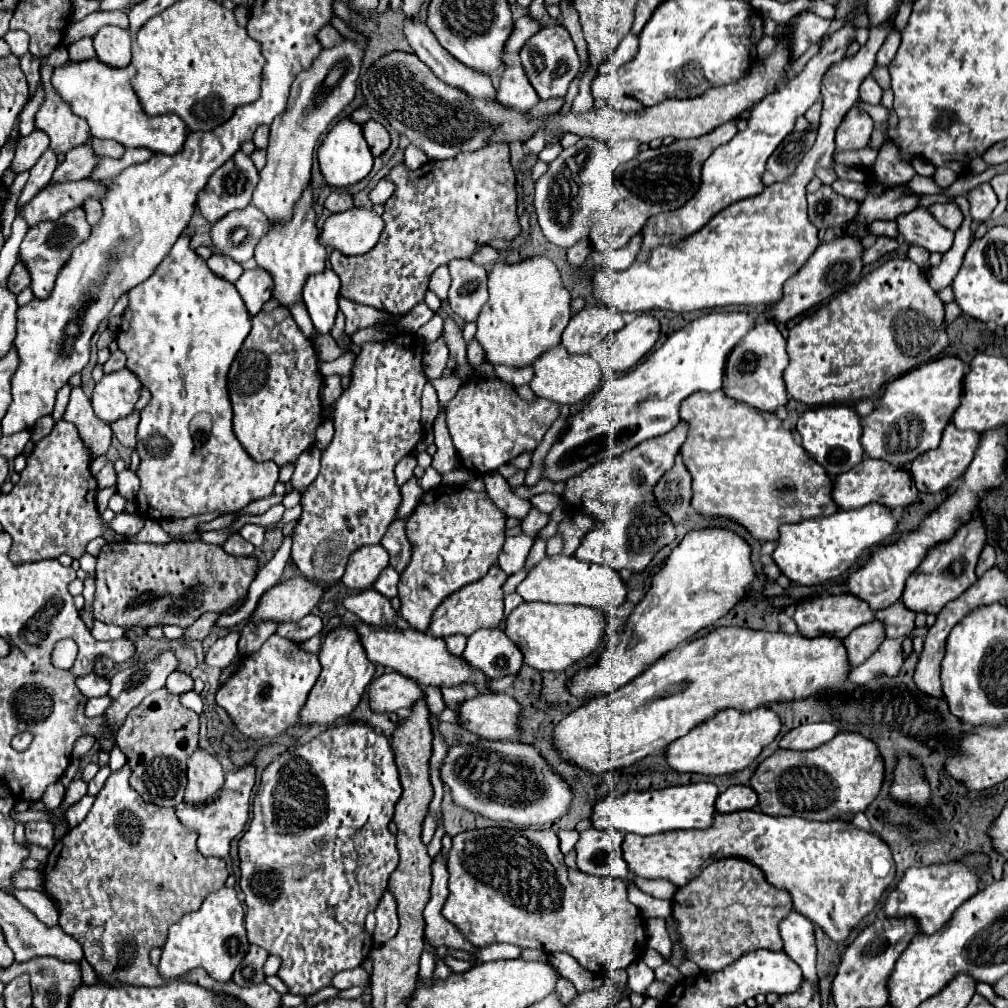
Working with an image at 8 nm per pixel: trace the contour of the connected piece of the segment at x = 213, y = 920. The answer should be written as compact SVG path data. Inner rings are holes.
M223 886L221 890L211 892L199 910L185 914L177 924L169 928L169 938L163 946L163 956L159 962L159 974L169 980L183 976L191 968L203 968L211 978L229 982L235 968L247 954L247 948L249 940L245 930L243 904L239 902L235 888Z

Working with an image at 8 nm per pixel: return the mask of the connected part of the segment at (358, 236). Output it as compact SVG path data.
M353 208L331 214L321 230L321 244L347 256L369 252L383 232L383 220L373 210Z

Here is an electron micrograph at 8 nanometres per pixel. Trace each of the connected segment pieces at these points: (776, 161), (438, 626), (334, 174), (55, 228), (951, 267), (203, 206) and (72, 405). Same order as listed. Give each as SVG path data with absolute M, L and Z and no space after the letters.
M815 102L807 112L805 118L811 124L811 130L805 132L791 132L779 148L769 156L767 160L767 170L763 174L763 184L775 184L785 178L789 178L797 166L797 162L803 158L803 154L813 146L819 130L819 112L821 112L821 102Z
M495 564L489 572L479 580L463 586L461 590L453 592L443 600L443 604L433 612L433 622L429 626L429 634L435 637L447 637L455 634L471 636L479 628L495 628L503 620L503 586L505 574Z
M343 118L341 122L337 122L331 128L331 132L325 136L323 144L317 150L317 160L319 160L321 174L323 174L325 182L335 186L335 188L345 188L345 186L357 184L373 168L373 154L369 152L369 146L367 146L367 142L363 138L361 126L351 122L349 118Z
M75 208L67 214L63 214L55 222L47 220L47 222L39 222L37 226L29 228L25 240L21 242L19 256L31 272L31 288L33 288L35 298L47 298L51 294L51 288L55 288L55 276L59 274L59 268L63 268L63 264L71 256L73 248L77 244L81 244L83 240L87 240L89 234L91 234L91 226L87 224L85 212L81 208Z
M964 196L954 197L953 202L959 206L965 218L961 228L955 232L955 242L953 242L951 250L947 250L943 254L943 260L941 260L941 264L937 268L931 268L927 272L927 280L929 280L929 284L931 284L931 288L935 292L947 288L953 282L957 270L961 268L961 260L965 256L965 250L967 250L967 246L971 242L971 228L969 226L971 226L972 218L969 203Z
M239 150L229 162L225 162L225 164L209 178L207 186L199 192L199 210L201 210L201 214L207 218L207 222L213 224L215 220L219 220L221 216L229 214L231 210L239 210L239 208L249 206L257 182L259 182L259 172L257 172L253 160Z
M81 388L71 390L71 400L65 412L65 420L73 422L87 446L97 452L105 452L111 446L111 428L107 422L99 420L91 408L91 400Z

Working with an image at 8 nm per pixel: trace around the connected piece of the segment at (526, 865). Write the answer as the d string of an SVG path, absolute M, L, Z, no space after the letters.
M483 828L461 832L455 836L455 846L451 846L449 872L449 896L443 906L443 916L475 946L483 948L495 942L507 942L519 948L539 948L549 954L567 952L585 970L596 975L602 975L606 968L627 968L645 948L643 918L627 900L625 882L621 878L601 878L583 872L577 874L575 884L573 880L569 882L571 870L559 850L559 838L551 830Z

